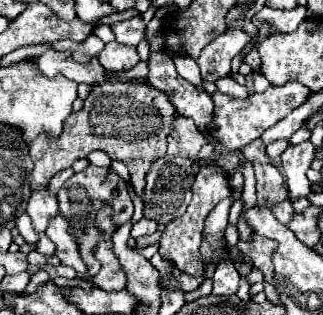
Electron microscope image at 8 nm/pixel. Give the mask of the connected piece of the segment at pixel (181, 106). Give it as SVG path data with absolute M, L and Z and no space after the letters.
M154 51L150 55L146 81L156 89L166 91L176 111L192 119L202 133L208 133L208 125L212 125L212 97L182 79L176 73L174 61L166 51Z

